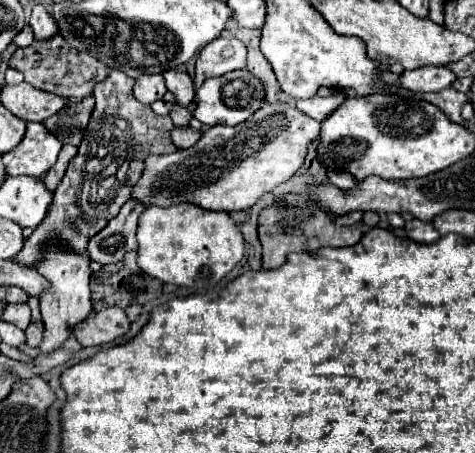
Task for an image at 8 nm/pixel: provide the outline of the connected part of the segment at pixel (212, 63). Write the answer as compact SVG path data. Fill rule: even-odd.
M218 37L198 53L194 87L198 89L208 77L220 77L228 71L244 67L246 67L246 45L234 37Z

